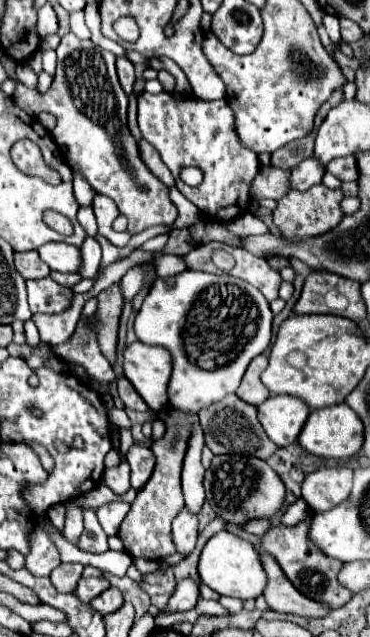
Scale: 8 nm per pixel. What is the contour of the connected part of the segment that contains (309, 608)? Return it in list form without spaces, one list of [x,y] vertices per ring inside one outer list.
[[[259,551],[259,559],[267,573],[267,587],[265,587],[263,595],[273,611],[293,613],[293,615],[301,615],[301,617],[323,617],[329,613],[329,609],[325,605],[319,605],[317,601],[307,599],[291,585],[291,581],[285,577],[283,569],[275,561],[275,557]]]

